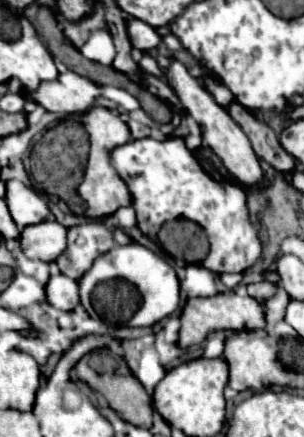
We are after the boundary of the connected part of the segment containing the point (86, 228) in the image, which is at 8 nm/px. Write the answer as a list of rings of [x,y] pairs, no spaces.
[[[89,221],[68,229],[68,247],[56,259],[60,271],[70,279],[80,279],[98,259],[114,247],[114,233],[100,221]]]

